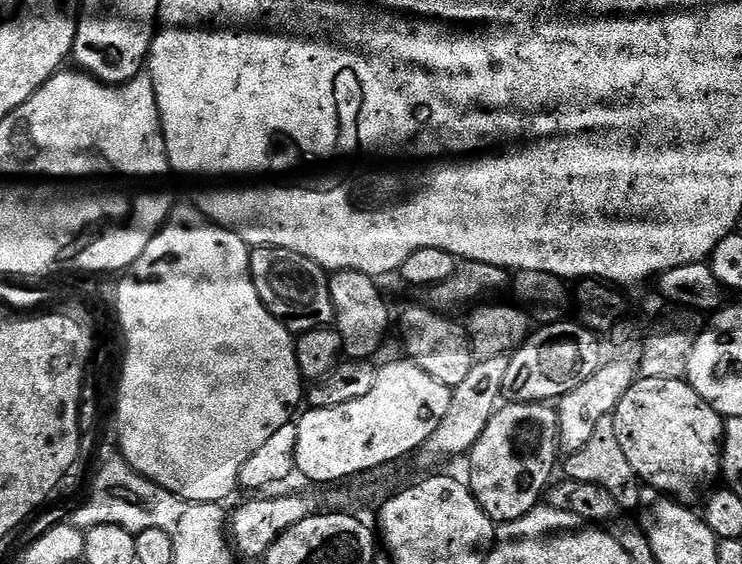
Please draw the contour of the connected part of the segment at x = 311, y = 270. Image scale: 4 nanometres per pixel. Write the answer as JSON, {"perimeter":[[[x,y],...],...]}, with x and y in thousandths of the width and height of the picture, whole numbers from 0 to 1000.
{"perimeter":[[[340,440],[337,457],[337,486],[342,493],[342,514],[348,514],[348,528],[375,564],[388,580],[388,587],[395,592],[441,582],[449,573],[453,551],[445,528],[445,507],[442,505],[443,484],[438,477],[429,473],[418,457],[407,450],[396,450],[396,443],[380,443],[379,440]]]}

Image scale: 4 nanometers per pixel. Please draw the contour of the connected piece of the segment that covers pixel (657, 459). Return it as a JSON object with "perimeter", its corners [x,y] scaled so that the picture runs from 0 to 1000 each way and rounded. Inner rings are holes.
{"perimeter":[[[858,672],[832,713],[825,746],[827,762],[833,762],[833,784],[838,789],[838,805],[844,805],[849,826],[854,826],[854,840],[872,863],[875,858],[876,863],[889,871],[885,874],[929,897],[937,895],[937,887],[947,888],[966,863],[973,844],[970,810],[978,745],[933,690],[926,672]]]}

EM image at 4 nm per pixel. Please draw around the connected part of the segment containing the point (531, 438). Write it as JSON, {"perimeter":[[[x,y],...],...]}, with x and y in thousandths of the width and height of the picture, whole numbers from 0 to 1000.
{"perimeter":[[[681,715],[670,722],[655,762],[650,762],[650,777],[629,803],[628,856],[664,929],[686,929],[729,892],[739,860],[745,856],[744,835],[751,835],[756,809],[755,734],[743,715]]]}

